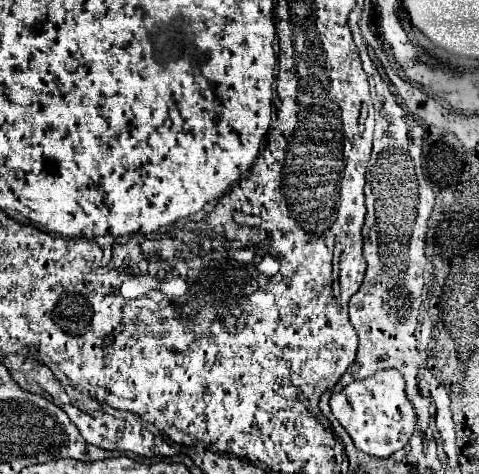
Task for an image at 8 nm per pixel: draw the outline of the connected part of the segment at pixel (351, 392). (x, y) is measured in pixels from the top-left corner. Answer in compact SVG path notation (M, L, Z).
M396 369L378 371L364 381L350 383L340 393L330 397L330 409L352 437L356 449L374 457L390 457L394 451L402 449L416 425L414 409L404 393L404 379Z

